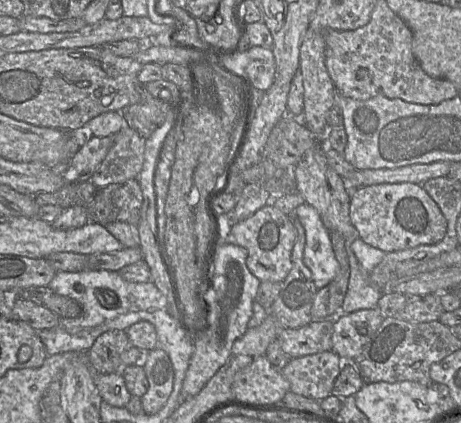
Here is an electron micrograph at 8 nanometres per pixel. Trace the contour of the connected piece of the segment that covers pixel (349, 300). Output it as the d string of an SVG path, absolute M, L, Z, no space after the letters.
M345 238L350 267L347 292L342 303L342 311L350 313L359 309L376 308L382 292L370 280L369 272L362 268L351 249L353 238Z

